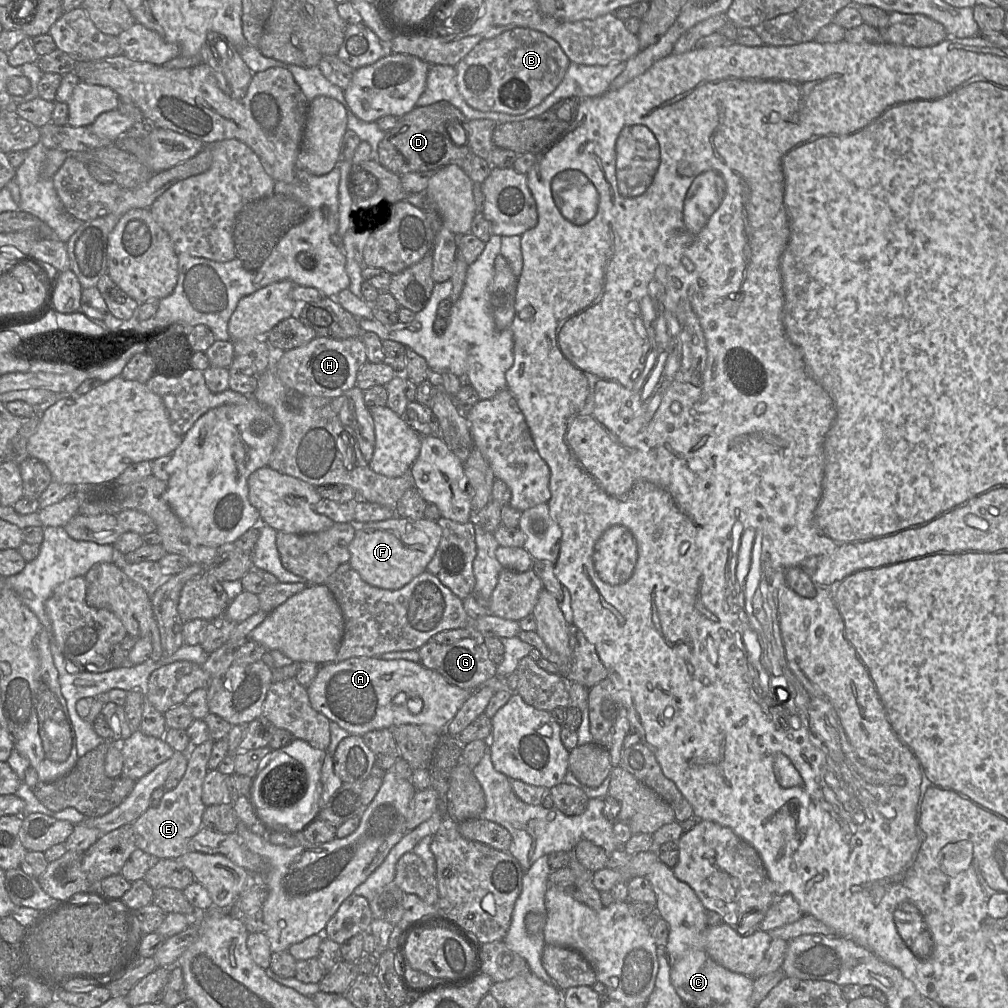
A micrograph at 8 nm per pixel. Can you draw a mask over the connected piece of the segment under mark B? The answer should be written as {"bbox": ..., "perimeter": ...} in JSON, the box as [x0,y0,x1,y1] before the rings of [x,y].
{"bbox":[455,27,569,115],"perimeter":[[[518,27],[482,40],[455,67],[458,90],[469,106],[480,111],[519,115],[551,94],[569,65],[569,58],[554,39],[543,32]]]}

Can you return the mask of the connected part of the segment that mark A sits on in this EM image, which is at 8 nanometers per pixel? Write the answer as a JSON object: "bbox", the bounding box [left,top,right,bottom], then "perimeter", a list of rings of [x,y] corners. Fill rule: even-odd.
{"bbox":[306,657,473,736],"perimeter":[[[352,657],[320,664],[316,677],[306,689],[311,706],[316,711],[336,722],[349,734],[359,736],[401,724],[430,725],[438,731],[446,731],[449,722],[473,691],[450,684],[441,674],[420,662],[375,657]],[[401,692],[406,693],[408,699],[420,698],[423,702],[422,711],[413,714],[407,703],[395,704],[394,697]]]}

